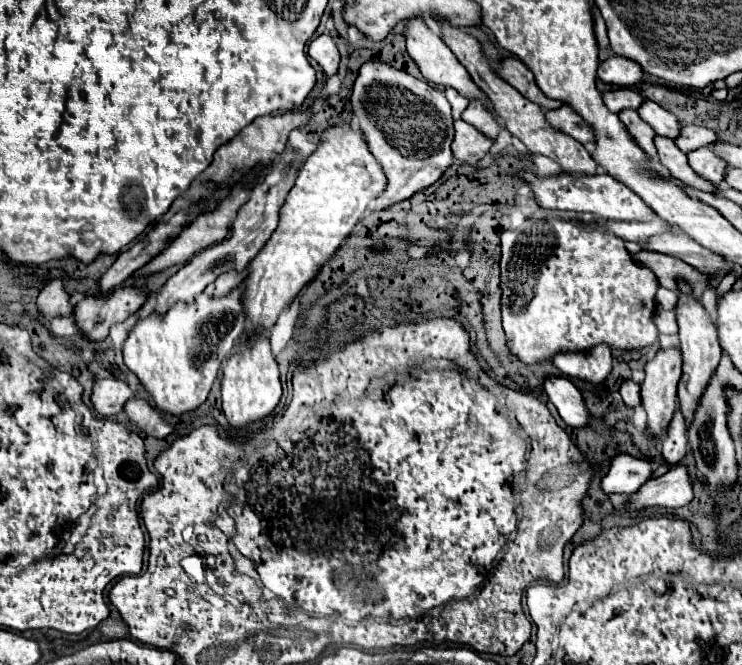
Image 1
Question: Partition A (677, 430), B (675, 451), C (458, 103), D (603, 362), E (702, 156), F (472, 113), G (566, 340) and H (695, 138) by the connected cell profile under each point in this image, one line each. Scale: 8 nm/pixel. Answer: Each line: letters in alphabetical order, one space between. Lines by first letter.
A B
C
D
E
F
G
H

